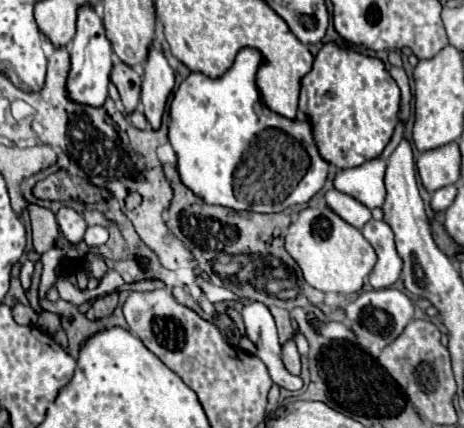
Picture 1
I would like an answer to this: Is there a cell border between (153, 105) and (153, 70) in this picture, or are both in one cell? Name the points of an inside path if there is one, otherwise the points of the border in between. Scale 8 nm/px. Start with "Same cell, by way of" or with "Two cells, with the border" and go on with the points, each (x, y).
Same cell, by way of (156, 93)

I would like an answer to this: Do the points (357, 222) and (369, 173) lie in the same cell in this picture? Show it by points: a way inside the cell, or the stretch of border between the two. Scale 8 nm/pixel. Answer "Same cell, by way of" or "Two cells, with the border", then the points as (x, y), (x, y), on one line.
Two cells, with the border (334, 189), (352, 196), (352, 198), (367, 206), (371, 211)

